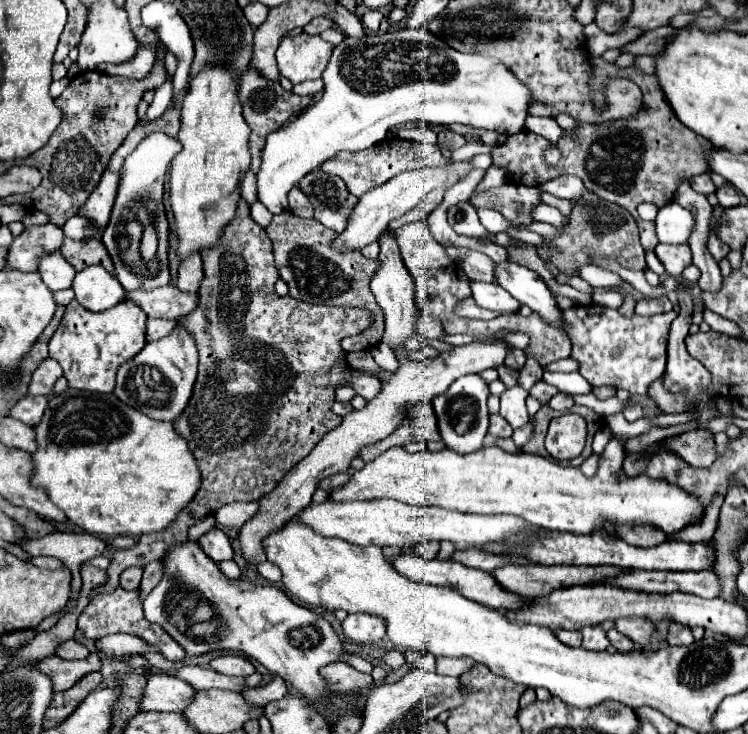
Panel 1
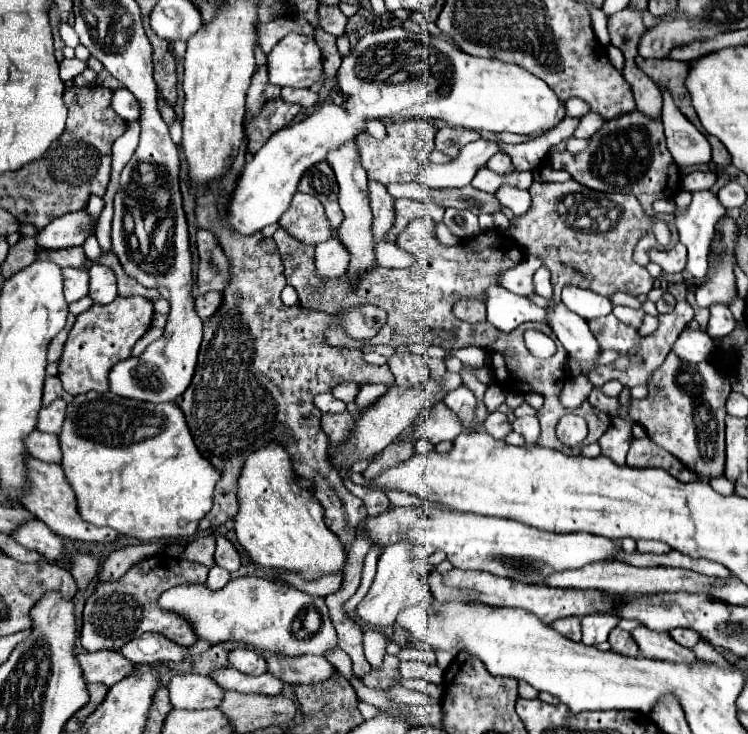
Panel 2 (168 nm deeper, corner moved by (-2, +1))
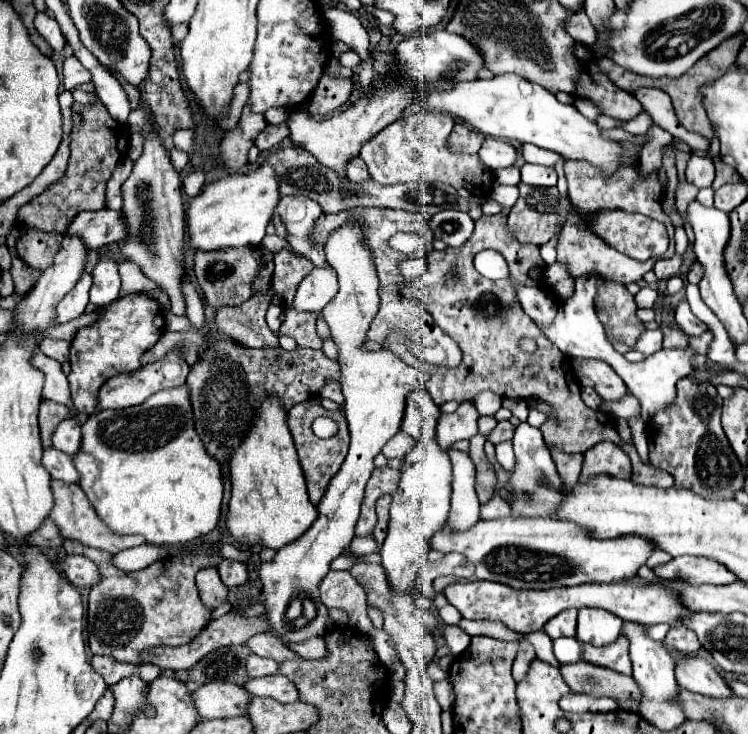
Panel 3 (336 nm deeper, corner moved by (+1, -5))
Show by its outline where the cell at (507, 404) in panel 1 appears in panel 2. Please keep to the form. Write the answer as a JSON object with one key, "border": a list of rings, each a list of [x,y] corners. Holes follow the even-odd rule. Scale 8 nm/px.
{"border":[[[520,417],[514,421],[514,431],[520,433],[528,445],[536,445],[540,435],[540,423],[536,417]]]}

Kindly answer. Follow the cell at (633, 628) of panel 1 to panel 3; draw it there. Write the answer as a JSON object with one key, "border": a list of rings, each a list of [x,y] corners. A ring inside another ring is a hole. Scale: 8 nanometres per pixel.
{"border":[[[681,657],[675,663],[675,679],[681,689],[701,693],[707,697],[727,697],[731,689],[715,667],[701,657]]]}

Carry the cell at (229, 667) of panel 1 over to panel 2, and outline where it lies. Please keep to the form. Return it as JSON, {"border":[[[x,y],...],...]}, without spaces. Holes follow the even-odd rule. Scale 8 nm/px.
{"border":[[[236,649],[230,653],[230,665],[248,675],[262,675],[266,673],[266,659],[254,649]]]}

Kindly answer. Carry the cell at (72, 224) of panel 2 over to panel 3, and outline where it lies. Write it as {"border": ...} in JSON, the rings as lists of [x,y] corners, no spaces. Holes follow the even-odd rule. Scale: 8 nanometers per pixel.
{"border":[[[101,209],[101,211],[87,211],[75,215],[69,223],[65,235],[79,237],[87,249],[101,249],[109,243],[119,243],[125,239],[125,225],[121,223],[119,211]]]}

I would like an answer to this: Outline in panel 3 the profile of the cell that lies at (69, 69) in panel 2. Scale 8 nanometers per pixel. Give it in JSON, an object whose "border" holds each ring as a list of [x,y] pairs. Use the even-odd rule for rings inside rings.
{"border":[[[75,57],[65,59],[65,63],[63,63],[63,85],[65,85],[65,89],[73,91],[75,87],[79,87],[87,81],[91,81],[91,73]]]}

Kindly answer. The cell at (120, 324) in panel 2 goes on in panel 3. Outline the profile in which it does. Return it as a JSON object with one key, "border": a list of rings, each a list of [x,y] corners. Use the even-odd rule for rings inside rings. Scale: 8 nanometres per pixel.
{"border":[[[141,293],[121,297],[107,307],[101,307],[97,321],[87,327],[81,327],[71,341],[69,385],[75,409],[79,413],[93,413],[99,403],[99,387],[117,373],[139,369],[141,353],[145,353],[157,343],[163,333],[163,327],[165,321],[163,313],[159,311],[159,305]]]}

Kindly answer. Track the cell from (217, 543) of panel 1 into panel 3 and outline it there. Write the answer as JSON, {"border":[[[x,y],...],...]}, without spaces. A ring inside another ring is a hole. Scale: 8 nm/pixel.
{"border":[[[221,559],[217,569],[219,569],[219,575],[221,575],[221,581],[227,587],[237,587],[237,585],[243,585],[247,581],[247,567],[239,561]]]}

